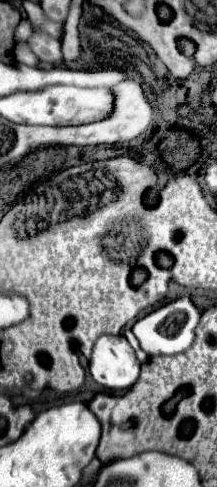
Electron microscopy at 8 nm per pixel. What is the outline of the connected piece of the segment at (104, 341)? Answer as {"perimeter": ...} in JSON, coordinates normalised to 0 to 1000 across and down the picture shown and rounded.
{"perimeter":[[[470,690],[433,710],[415,764],[452,772],[461,793],[498,801],[581,801],[636,780],[645,743],[581,694]]]}

